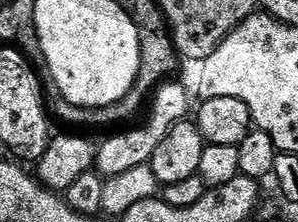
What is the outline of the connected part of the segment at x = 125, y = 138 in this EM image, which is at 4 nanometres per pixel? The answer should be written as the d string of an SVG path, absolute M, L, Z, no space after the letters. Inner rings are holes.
M166 80L157 87L151 99L151 105L143 118L145 126L134 125L132 128L122 129L109 136L114 136L114 138L107 139L105 143L102 141L98 145L95 169L102 178L106 180L121 178L124 174L139 169L140 166L148 167L155 156L155 148L159 148L159 144L163 144L163 140L167 140L171 128L175 128L175 124L186 121L190 117L189 94L185 91L184 84L177 81ZM133 128L134 130L129 130Z

